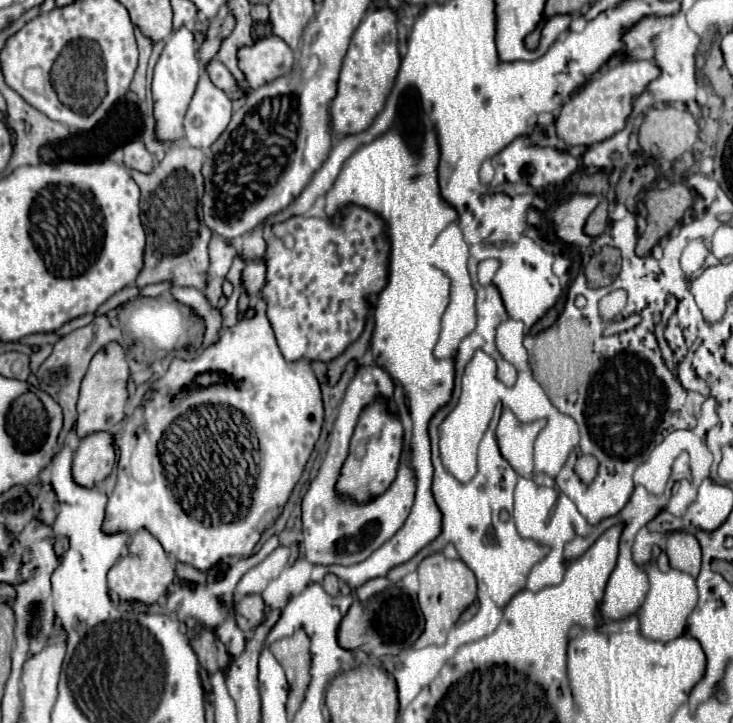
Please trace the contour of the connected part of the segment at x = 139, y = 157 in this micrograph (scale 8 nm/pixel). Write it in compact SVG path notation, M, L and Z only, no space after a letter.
M128 143L124 147L124 165L128 169L134 169L134 171L140 171L140 173L150 173L152 171L152 163L154 163L154 157L150 151L146 151L144 145L140 143Z

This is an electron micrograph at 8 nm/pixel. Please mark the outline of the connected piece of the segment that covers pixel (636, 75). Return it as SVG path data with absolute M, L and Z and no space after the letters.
M628 59L612 69L608 69L598 79L592 79L584 89L580 89L564 107L556 119L556 133L568 145L592 145L610 139L614 133L626 127L626 119L632 113L634 99L660 75L654 61L634 61Z

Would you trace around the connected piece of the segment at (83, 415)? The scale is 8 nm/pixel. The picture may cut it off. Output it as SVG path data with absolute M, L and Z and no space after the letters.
M108 345L108 349L100 349L90 363L90 369L82 381L82 391L78 399L78 419L76 419L76 435L86 437L98 431L110 433L116 423L124 419L124 405L128 399L128 391L124 381L128 379L128 363L126 349L120 345Z

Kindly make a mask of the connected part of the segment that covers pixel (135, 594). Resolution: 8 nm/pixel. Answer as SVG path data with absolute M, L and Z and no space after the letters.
M140 529L140 533L134 535L132 545L130 545L130 553L128 557L122 557L110 571L108 571L108 585L110 591L115 593L121 601L138 601L144 605L154 605L158 602L168 585L174 579L174 567L172 561L168 559L168 555L164 553L162 545L146 531Z

